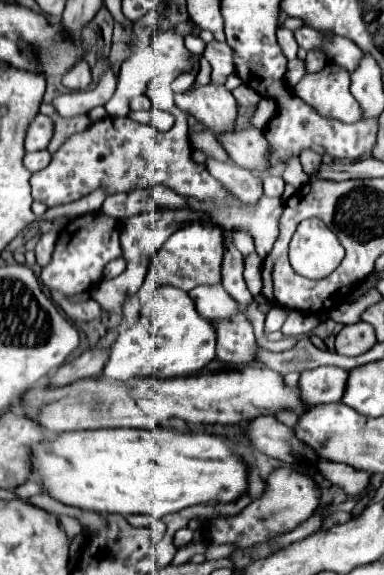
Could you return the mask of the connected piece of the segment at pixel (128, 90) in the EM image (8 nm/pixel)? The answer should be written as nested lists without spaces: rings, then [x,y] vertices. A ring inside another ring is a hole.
[[[164,31],[164,33],[154,35],[148,49],[136,53],[136,55],[130,57],[126,63],[122,63],[120,75],[118,75],[116,93],[110,97],[110,101],[104,105],[104,109],[108,111],[110,117],[126,117],[128,111],[130,111],[130,99],[132,99],[134,95],[144,93],[144,89],[146,89],[146,85],[148,85],[150,79],[154,79],[154,77],[166,77],[166,79],[172,83],[180,73],[190,71],[194,63],[200,63],[200,55],[190,53],[190,51],[184,47],[184,39],[178,37],[178,33],[174,33],[174,31]]]

